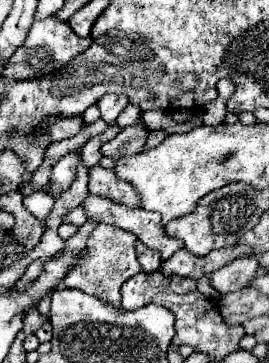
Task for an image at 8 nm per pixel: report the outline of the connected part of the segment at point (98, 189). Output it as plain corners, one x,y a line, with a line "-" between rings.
102,166
90,168
90,182
88,188
92,194
100,196
112,196
112,200
120,200
120,204
132,204
132,208
140,206
140,200
136,200
136,194
132,192
130,184
124,184
124,180
116,178
112,170
106,170

